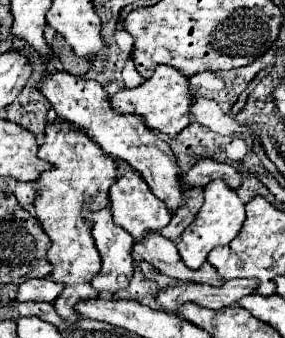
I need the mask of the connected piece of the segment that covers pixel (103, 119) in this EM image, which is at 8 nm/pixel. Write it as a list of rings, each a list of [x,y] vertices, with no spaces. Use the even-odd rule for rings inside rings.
[[[57,71],[55,75],[43,77],[37,83],[37,89],[45,95],[45,99],[53,105],[55,113],[85,129],[89,137],[111,157],[127,161],[135,171],[143,175],[147,185],[151,187],[153,195],[157,195],[161,201],[165,201],[167,209],[175,213],[175,209],[181,203],[181,183],[179,183],[179,165],[171,153],[171,147],[161,141],[149,127],[145,127],[143,119],[139,115],[121,115],[113,111],[109,105],[109,95],[103,91],[103,87],[97,81],[85,81],[81,77],[73,77],[65,71]]]

